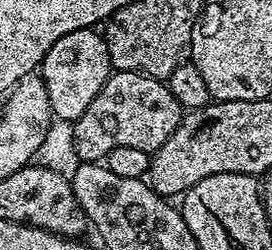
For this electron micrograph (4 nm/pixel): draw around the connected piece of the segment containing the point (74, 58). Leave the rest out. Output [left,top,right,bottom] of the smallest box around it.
[40,29,111,122]

